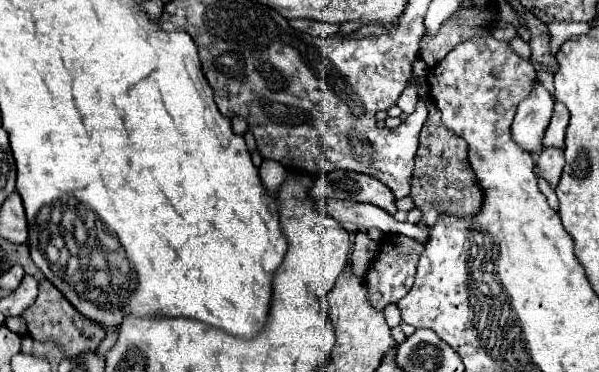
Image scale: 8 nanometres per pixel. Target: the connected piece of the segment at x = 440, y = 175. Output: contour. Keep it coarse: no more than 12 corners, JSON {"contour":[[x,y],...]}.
{"contour":[[417,94],[429,116],[419,134],[411,182],[419,228],[441,212],[473,216],[481,190],[467,144],[441,124],[441,112]]}

